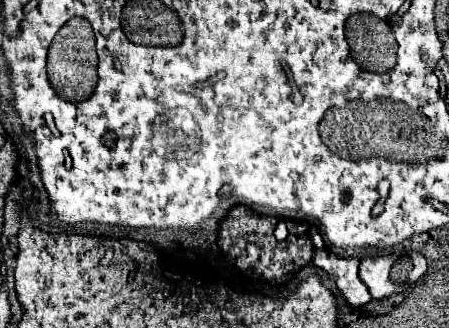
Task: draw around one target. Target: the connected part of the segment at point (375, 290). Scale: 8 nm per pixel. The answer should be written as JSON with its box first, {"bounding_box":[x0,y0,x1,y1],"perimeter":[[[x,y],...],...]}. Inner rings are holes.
{"bounding_box":[360,251,426,299],"perimeter":[[[402,251],[386,257],[376,259],[364,259],[360,263],[360,279],[368,287],[372,299],[388,299],[396,293],[406,293],[418,279],[422,279],[426,273],[426,259],[416,251]]]}

